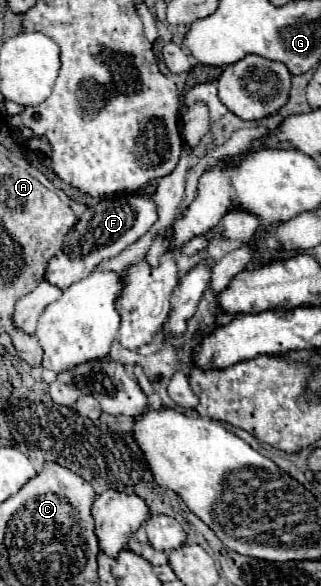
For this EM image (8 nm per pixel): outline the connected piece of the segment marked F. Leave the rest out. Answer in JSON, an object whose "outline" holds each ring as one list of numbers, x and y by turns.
{"outline":[[119,192,103,198,99,204,87,208,79,218,79,224,65,236,63,248,49,260,45,278,59,288,87,278,103,260,115,258,127,246,135,244,157,222,157,204,151,194,145,192]]}

